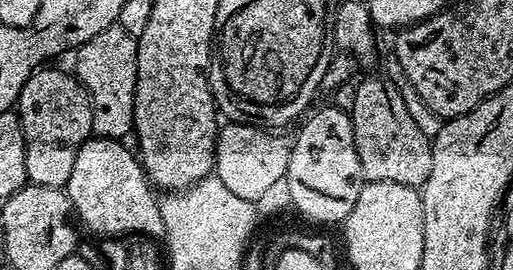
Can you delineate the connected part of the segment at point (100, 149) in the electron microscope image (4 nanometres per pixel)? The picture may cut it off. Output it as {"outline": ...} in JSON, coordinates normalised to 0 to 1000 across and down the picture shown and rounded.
{"outline":[[[173,507],[152,559],[152,589],[144,589],[144,633],[136,633],[129,689],[154,830],[187,863],[203,863],[199,870],[271,852],[271,833],[300,789],[298,689],[283,656],[281,615],[273,607],[267,570],[259,556],[255,567],[242,533],[234,515]]]}

